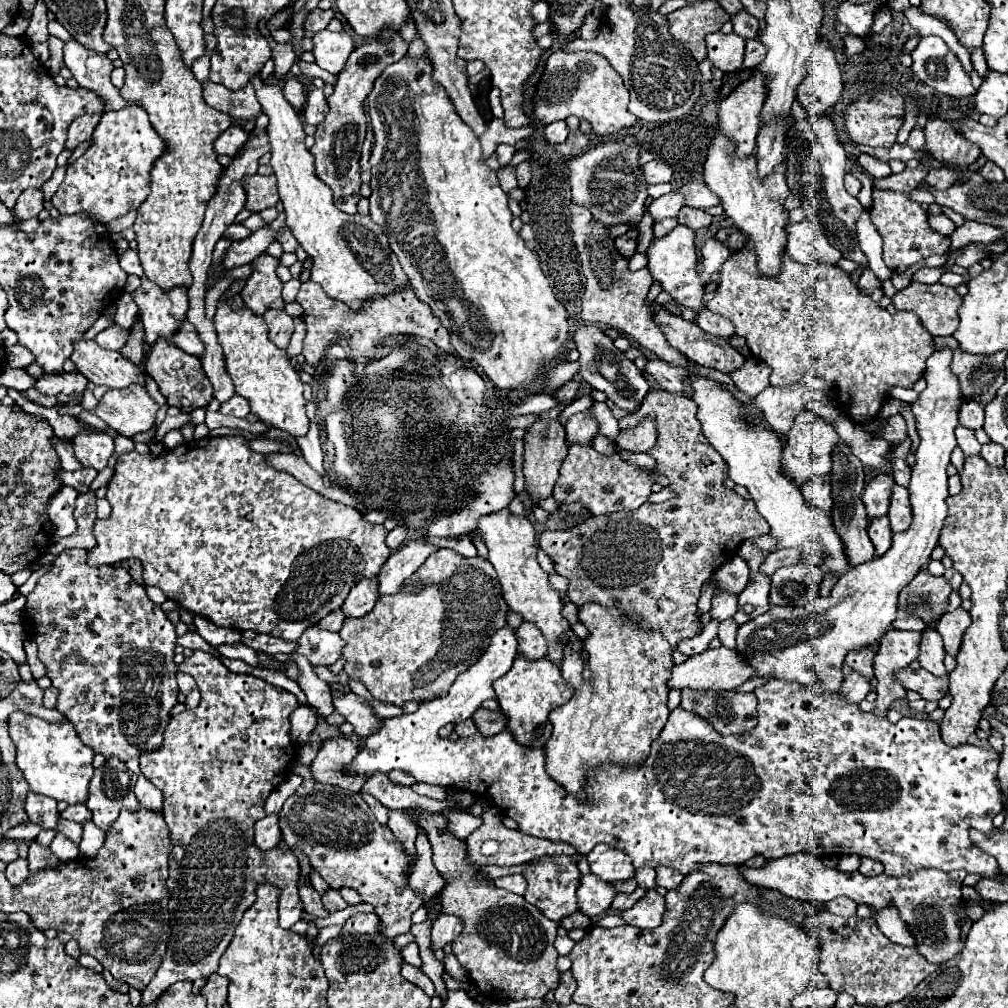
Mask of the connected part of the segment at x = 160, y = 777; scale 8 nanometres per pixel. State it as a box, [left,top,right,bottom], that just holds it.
[139,652,303,1006]

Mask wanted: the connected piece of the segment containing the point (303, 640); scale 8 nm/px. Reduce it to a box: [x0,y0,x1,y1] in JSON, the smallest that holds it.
[297,626,345,666]

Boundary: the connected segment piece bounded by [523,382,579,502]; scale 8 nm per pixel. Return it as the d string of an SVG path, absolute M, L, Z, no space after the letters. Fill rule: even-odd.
M567 382L565 386L561 386L555 394L555 400L559 406L555 406L553 410L547 412L539 412L537 420L527 428L525 436L523 436L523 444L525 444L525 462L523 462L523 474L525 474L525 490L527 496L531 498L531 502L539 500L539 498L549 498L551 490L555 486L555 480L559 478L559 466L567 456L569 450L569 442L565 438L565 428L559 422L561 412L575 400L575 394L579 390L577 382Z

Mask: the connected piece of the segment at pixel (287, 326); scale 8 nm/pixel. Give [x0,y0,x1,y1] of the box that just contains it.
[263,310,293,348]

